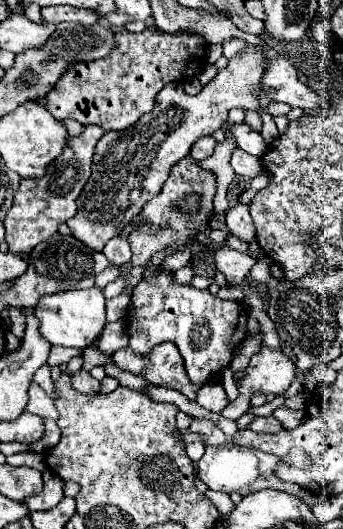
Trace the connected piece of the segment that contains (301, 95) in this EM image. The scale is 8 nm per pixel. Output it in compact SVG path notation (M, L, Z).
M279 54L279 58L271 60L271 66L269 70L265 70L263 80L265 80L265 88L269 88L269 92L265 92L265 96L261 96L259 100L263 108L267 108L271 100L297 106L305 112L321 110L327 106L325 96L315 94L311 88L299 82L297 68L287 54Z

